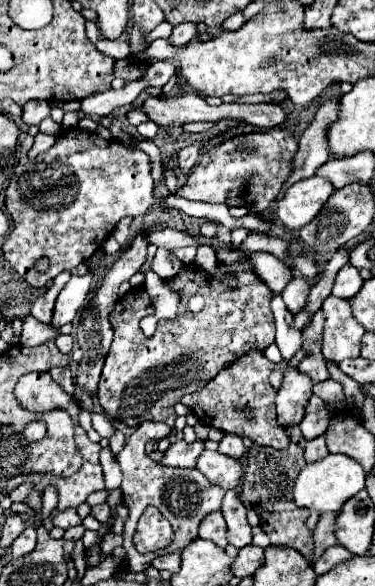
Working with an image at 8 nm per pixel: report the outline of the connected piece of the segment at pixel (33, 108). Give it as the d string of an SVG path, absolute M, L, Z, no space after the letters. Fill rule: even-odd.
M29 101L23 105L23 123L25 125L39 125L45 117L49 117L51 111L51 103L47 101Z

